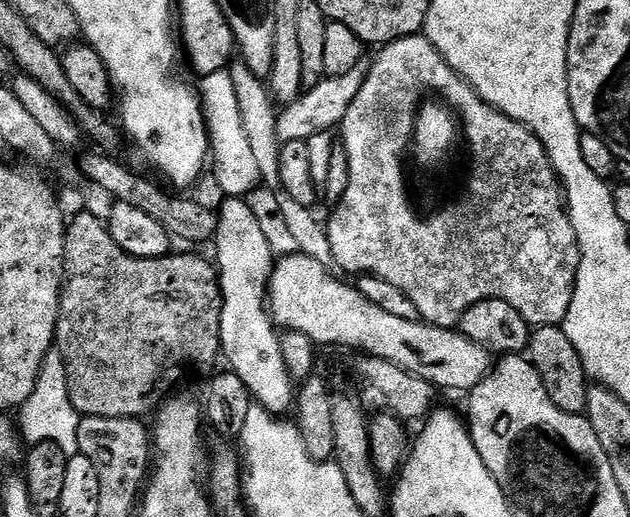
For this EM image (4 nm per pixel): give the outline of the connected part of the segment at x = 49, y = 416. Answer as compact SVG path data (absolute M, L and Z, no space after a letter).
M51 351L40 367L40 375L36 379L36 387L32 395L20 406L16 417L16 425L20 437L27 446L40 443L56 443L66 458L79 456L78 452L78 422L80 414L72 407L72 399L68 399L68 379L64 359L57 351Z

